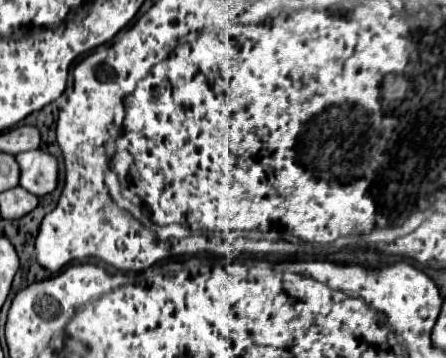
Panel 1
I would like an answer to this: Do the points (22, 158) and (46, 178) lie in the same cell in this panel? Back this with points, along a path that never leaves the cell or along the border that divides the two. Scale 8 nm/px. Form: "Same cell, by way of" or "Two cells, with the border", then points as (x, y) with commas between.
Same cell, by way of (36, 155)

